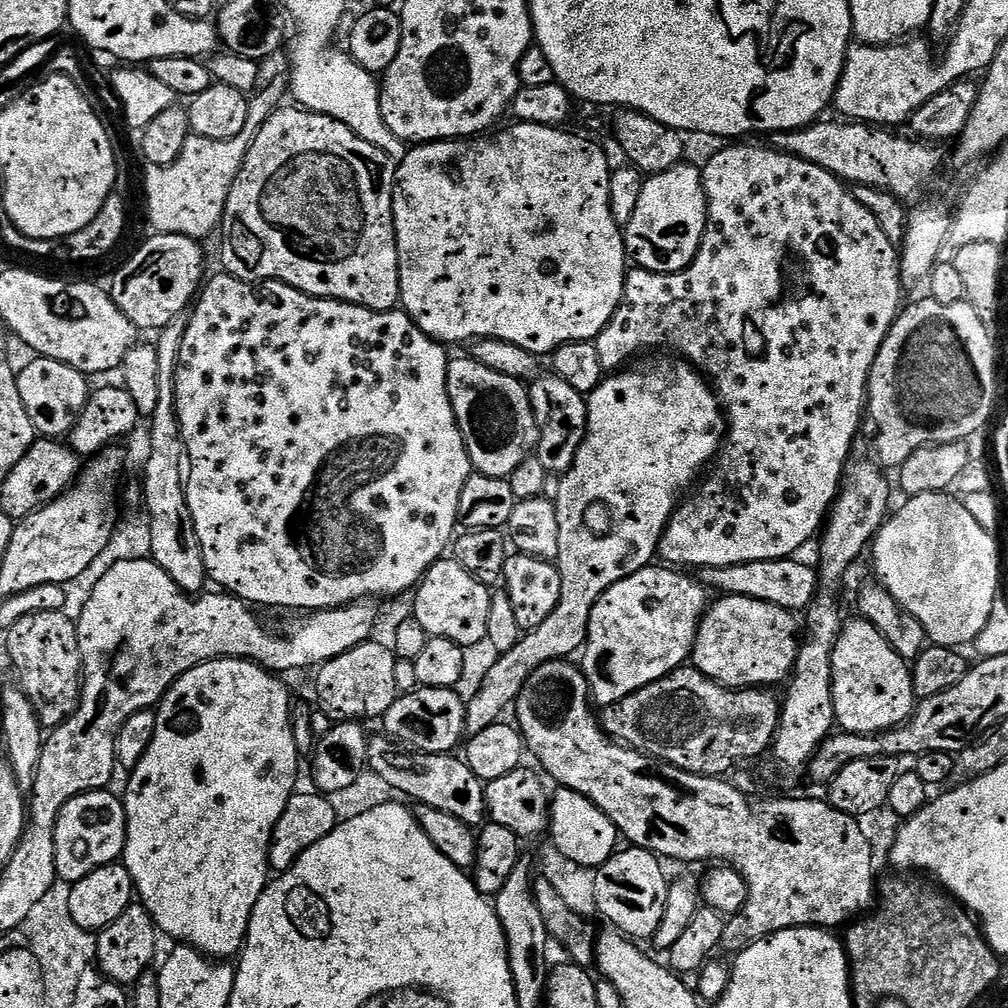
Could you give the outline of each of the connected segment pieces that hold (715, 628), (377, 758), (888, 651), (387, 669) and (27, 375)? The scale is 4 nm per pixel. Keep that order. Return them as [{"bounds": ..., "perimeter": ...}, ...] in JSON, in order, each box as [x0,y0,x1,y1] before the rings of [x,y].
[{"bounds":[691,595,802,690],"perimeter":[[[721,595],[719,599],[700,621],[691,663],[709,680],[733,690],[783,685],[796,667],[802,643],[797,613],[745,596]]]},{"bounds":[368,735,488,830],"perimeter":[[[373,735],[368,741],[368,766],[371,775],[376,775],[384,784],[389,784],[396,792],[401,792],[409,801],[416,800],[417,805],[425,804],[434,810],[442,810],[442,814],[450,814],[450,818],[458,818],[469,828],[476,830],[485,823],[488,816],[488,803],[484,793],[485,781],[480,780],[470,770],[467,759],[456,757],[456,754],[441,754],[438,752],[417,752],[405,750],[395,740],[387,735]]]},{"bounds":[832,618,918,736],"perimeter":[[[863,618],[849,619],[834,646],[832,693],[837,725],[845,732],[863,736],[905,724],[918,703],[909,661],[903,660],[880,631]]]},{"bounds":[315,643,398,722],"perimeter":[[[376,643],[354,646],[354,650],[346,650],[346,654],[338,654],[338,658],[321,664],[315,673],[319,711],[326,713],[334,722],[379,721],[390,710],[390,706],[394,706],[398,695],[394,682],[394,666],[398,657],[387,643]]]},{"bounds":[16,356,89,437],"perimeter":[[[45,356],[32,358],[24,369],[16,372],[18,394],[22,394],[22,406],[26,406],[26,414],[30,414],[30,422],[41,437],[67,437],[68,431],[74,426],[74,422],[78,422],[88,401],[88,380],[89,377],[74,370],[74,366],[66,366],[66,362],[58,362]]]}]

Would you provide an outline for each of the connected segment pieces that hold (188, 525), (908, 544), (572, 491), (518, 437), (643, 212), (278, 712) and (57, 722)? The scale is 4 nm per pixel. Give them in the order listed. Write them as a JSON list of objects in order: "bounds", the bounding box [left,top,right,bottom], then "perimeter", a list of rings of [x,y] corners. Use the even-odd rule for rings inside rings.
[{"bounds":[142,322,209,594],"perimeter":[[[173,322],[165,326],[159,333],[160,340],[155,341],[158,350],[160,393],[158,394],[158,407],[155,408],[154,414],[147,421],[150,426],[151,455],[142,471],[142,477],[144,477],[144,480],[142,479],[142,500],[148,506],[146,525],[150,530],[151,560],[158,566],[162,566],[162,570],[166,570],[166,574],[170,574],[170,578],[174,578],[174,582],[182,591],[189,594],[200,594],[205,591],[204,584],[209,583],[209,578],[202,558],[202,546],[198,542],[198,534],[194,530],[194,518],[190,518],[190,506],[186,498],[186,453],[182,430],[176,413],[176,359],[182,346],[183,333],[184,324]]]},{"bounds":[870,492,1000,648],"perimeter":[[[931,492],[930,494],[920,494],[909,497],[906,503],[897,513],[896,511],[885,521],[883,527],[877,532],[870,550],[874,560],[874,570],[877,581],[884,585],[884,588],[891,594],[896,601],[900,603],[904,611],[910,613],[912,617],[918,618],[922,622],[924,629],[928,634],[929,641],[937,647],[955,647],[962,648],[962,645],[971,645],[985,629],[986,622],[989,621],[990,614],[993,612],[993,606],[998,602],[998,580],[1000,578],[1000,552],[996,542],[996,536],[985,530],[975,521],[970,510],[966,510],[963,501],[957,497],[952,497],[951,493]]]},{"bounds":[464,354,726,737],"perimeter":[[[668,354],[661,356],[664,356],[661,360],[648,360],[645,364],[633,363],[623,370],[609,375],[593,392],[587,393],[588,433],[582,442],[582,446],[578,450],[578,454],[574,458],[574,466],[570,466],[570,470],[560,476],[558,494],[554,497],[556,513],[558,514],[558,558],[554,563],[556,567],[559,568],[560,577],[562,578],[560,604],[550,614],[550,618],[546,618],[546,622],[542,622],[542,626],[538,626],[532,632],[523,635],[520,642],[514,645],[509,652],[497,655],[495,657],[497,660],[493,662],[492,669],[489,670],[488,677],[484,680],[484,685],[482,685],[472,697],[470,695],[467,697],[466,707],[468,710],[468,717],[464,723],[464,731],[469,737],[476,734],[482,734],[482,730],[486,730],[486,726],[494,726],[498,723],[501,717],[503,717],[500,715],[502,715],[507,708],[509,711],[510,706],[515,705],[518,694],[524,688],[524,685],[527,684],[528,679],[530,679],[533,672],[537,672],[542,665],[551,660],[572,658],[572,655],[574,655],[575,652],[577,655],[577,653],[583,649],[584,643],[588,641],[590,610],[594,610],[598,598],[602,598],[602,594],[606,590],[610,590],[610,586],[614,586],[614,582],[618,582],[622,578],[626,578],[638,570],[649,567],[649,565],[657,559],[660,539],[664,537],[664,532],[668,528],[668,520],[672,517],[672,513],[675,512],[678,507],[676,495],[678,495],[679,492],[684,491],[684,493],[687,493],[689,489],[697,483],[696,475],[698,475],[700,471],[703,473],[705,469],[715,461],[726,435],[726,413],[721,405],[720,397],[716,395],[711,383],[709,383],[697,369],[693,368],[687,360],[683,358],[673,358]]]},{"bounds":[448,354,540,478],"perimeter":[[[464,354],[457,360],[456,357],[449,359],[448,393],[475,471],[507,478],[535,453],[540,431],[525,381],[498,374],[498,370],[490,370],[490,366],[482,366],[482,362]]]},{"bounds":[623,162,708,274],"perimeter":[[[681,162],[657,176],[649,176],[638,194],[634,218],[623,229],[627,255],[637,260],[646,272],[667,274],[682,272],[692,265],[708,223],[708,195],[704,192],[704,177],[699,167]]]},{"bounds":[122,660,300,958],"perimeter":[[[211,660],[209,664],[200,664],[182,674],[182,678],[176,680],[155,709],[154,738],[146,754],[131,769],[128,789],[122,792],[128,823],[122,863],[130,870],[132,881],[136,883],[139,903],[144,905],[163,935],[165,932],[181,945],[197,948],[213,958],[232,958],[243,949],[254,906],[270,883],[268,847],[272,841],[272,831],[278,818],[282,818],[282,810],[286,810],[286,802],[290,802],[298,788],[296,775],[300,772],[300,748],[296,745],[296,732],[292,729],[292,696],[280,680],[283,679],[279,675],[267,672],[251,660]]]},{"bounds":[7,612,84,729],"perimeter":[[[63,612],[30,614],[7,629],[8,656],[16,667],[18,687],[34,706],[45,729],[59,728],[72,717],[80,705],[84,682],[84,663],[76,637],[76,622]]]}]

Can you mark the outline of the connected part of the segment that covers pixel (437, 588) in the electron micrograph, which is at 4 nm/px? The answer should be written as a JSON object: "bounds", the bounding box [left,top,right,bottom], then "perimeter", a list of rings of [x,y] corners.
{"bounds":[411,558,492,650],"perimeter":[[[441,558],[431,564],[415,589],[415,596],[411,615],[422,622],[422,630],[426,630],[429,637],[446,638],[465,650],[471,649],[471,644],[488,640],[492,592],[489,585],[475,580],[456,559]]]}

